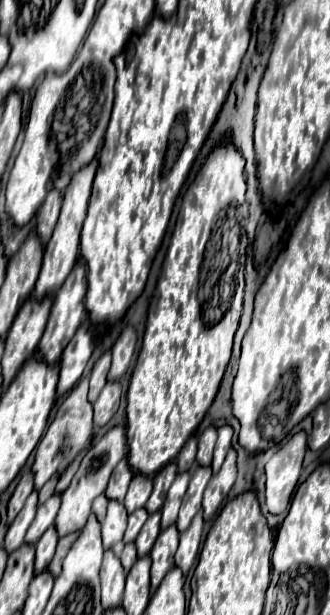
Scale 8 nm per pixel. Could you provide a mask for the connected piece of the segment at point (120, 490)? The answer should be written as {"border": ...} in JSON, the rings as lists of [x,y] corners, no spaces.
{"border":[[[123,457],[123,459],[119,461],[119,465],[117,465],[117,467],[113,469],[113,473],[111,473],[111,479],[109,479],[109,485],[107,485],[105,495],[107,495],[109,499],[123,501],[131,477],[133,477],[133,469],[129,467],[127,457]]]}

